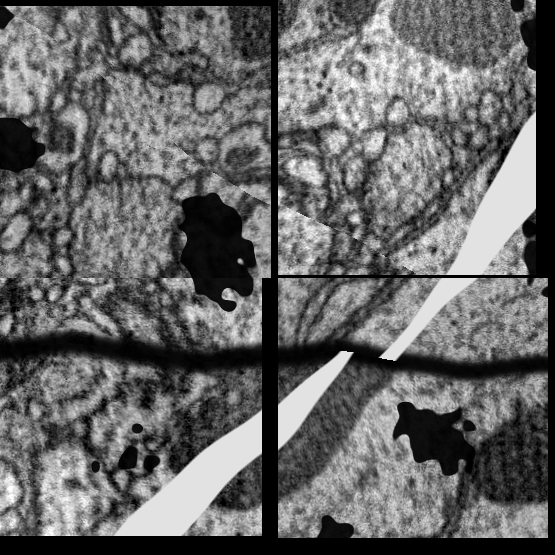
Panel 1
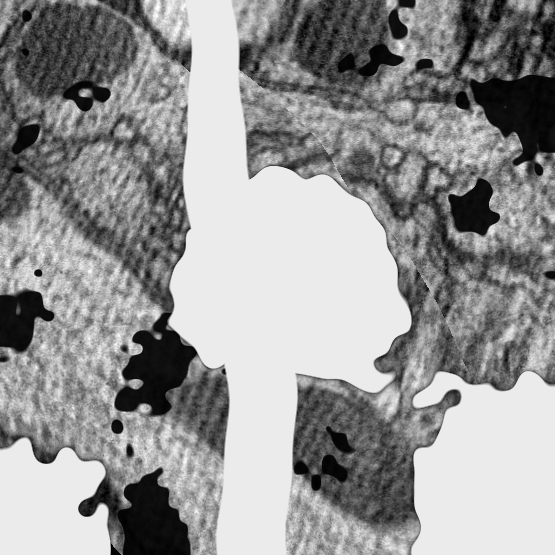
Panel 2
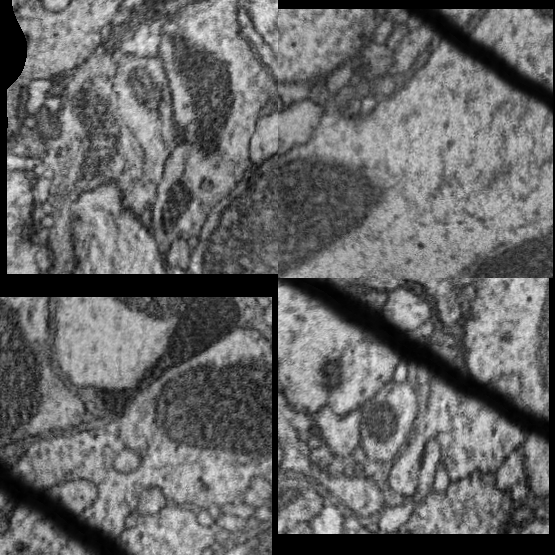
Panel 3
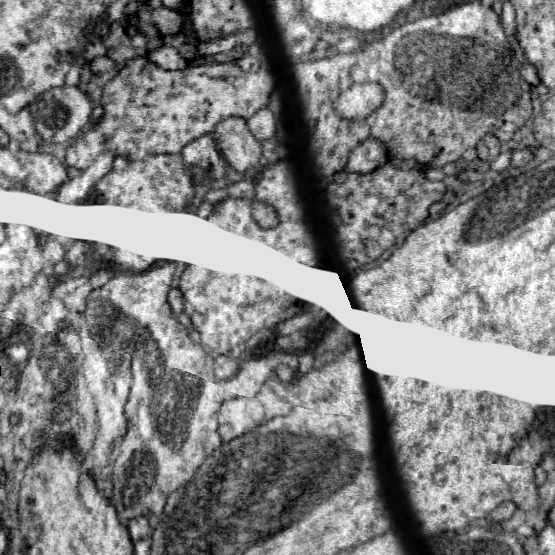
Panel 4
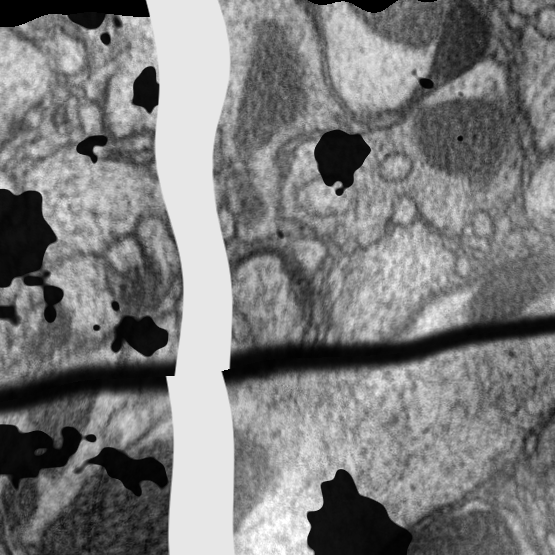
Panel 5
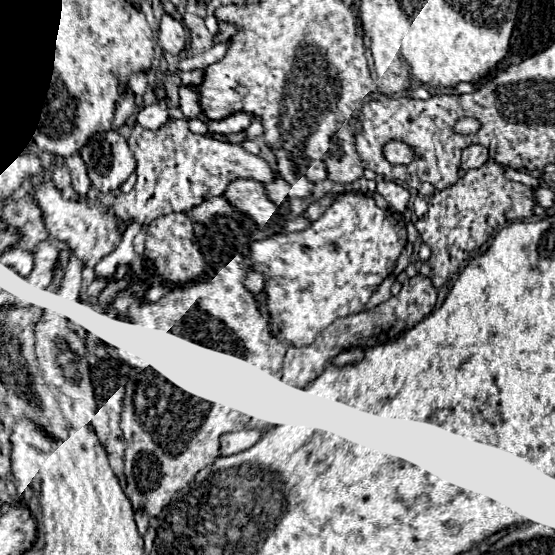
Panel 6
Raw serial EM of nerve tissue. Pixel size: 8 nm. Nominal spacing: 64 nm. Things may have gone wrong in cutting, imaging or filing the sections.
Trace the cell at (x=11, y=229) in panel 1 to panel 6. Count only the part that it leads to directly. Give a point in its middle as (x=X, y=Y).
(x=24, y=262)

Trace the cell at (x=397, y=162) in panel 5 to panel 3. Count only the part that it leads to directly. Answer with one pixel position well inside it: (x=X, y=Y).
(x=128, y=460)

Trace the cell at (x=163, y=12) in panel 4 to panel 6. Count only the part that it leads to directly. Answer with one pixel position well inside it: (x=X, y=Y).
(x=189, y=101)

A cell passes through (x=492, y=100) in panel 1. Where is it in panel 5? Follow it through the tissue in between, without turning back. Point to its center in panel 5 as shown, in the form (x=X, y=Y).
(x=482, y=224)

